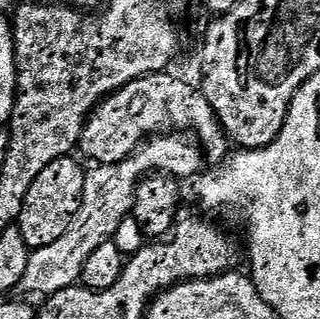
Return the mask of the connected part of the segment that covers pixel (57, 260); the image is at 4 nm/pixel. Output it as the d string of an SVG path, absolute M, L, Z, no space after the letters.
M159 134L150 137L119 164L91 167L86 174L80 210L74 216L72 226L68 226L68 234L52 242L52 246L31 251L28 270L24 270L24 278L19 282L17 291L49 298L75 287L81 281L84 262L106 240L113 240L116 230L133 213L134 191L139 182L151 174L173 176L179 182L193 181L203 171L202 156L203 149L189 135Z

